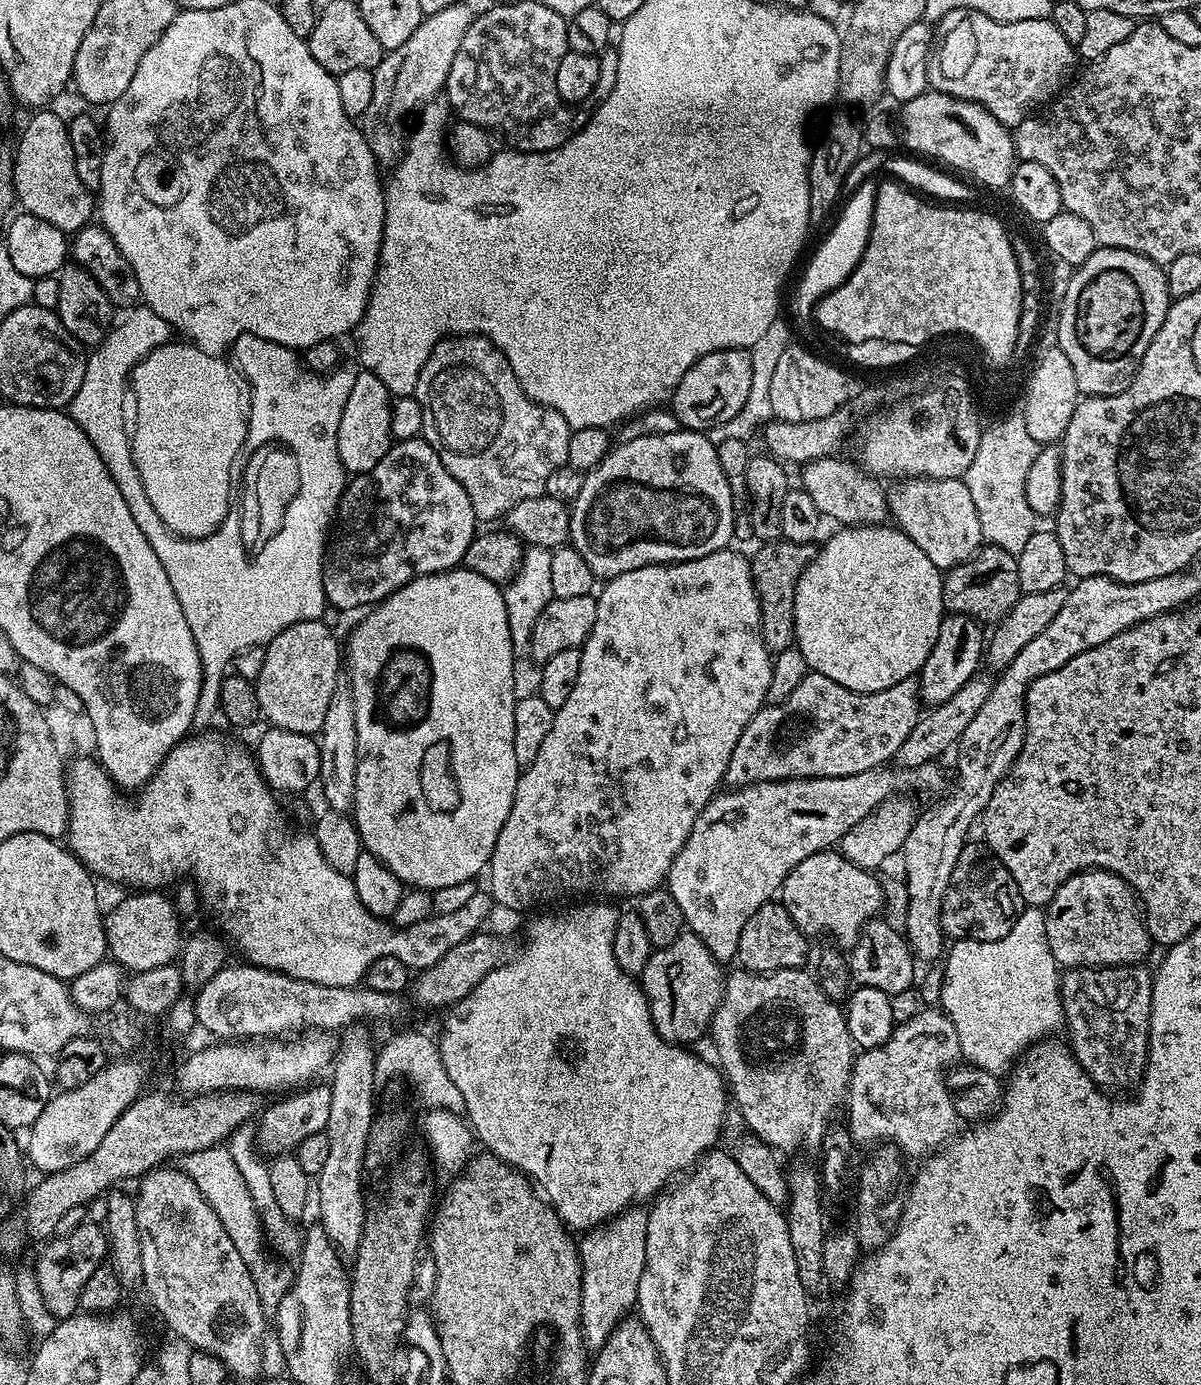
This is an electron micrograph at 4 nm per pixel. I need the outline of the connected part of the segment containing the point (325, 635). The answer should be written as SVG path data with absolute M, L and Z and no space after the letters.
M323 619L298 622L282 630L264 648L266 662L262 662L262 674L254 683L260 715L271 727L315 737L326 722L330 697L342 679L342 644L324 623Z

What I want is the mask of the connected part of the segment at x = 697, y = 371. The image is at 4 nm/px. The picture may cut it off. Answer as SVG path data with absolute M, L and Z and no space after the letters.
M727 348L706 354L686 370L686 374L678 382L675 392L672 393L670 411L678 418L681 429L694 432L704 432L716 428L724 422L730 421L742 410L750 393L750 384L753 381L753 367L751 354L747 348Z

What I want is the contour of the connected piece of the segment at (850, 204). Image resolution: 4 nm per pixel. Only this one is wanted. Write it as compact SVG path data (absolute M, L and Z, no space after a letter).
M874 180L864 181L853 192L846 204L841 205L839 209L841 212L836 222L800 276L800 285L796 288L796 312L798 315L811 317L820 299L828 292L833 292L856 269L865 252L866 242L869 240L869 230L874 214L874 198L877 197L876 185Z

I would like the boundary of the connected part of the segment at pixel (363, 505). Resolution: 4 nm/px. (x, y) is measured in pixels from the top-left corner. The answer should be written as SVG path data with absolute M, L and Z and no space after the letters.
M427 440L395 441L372 470L355 475L345 485L321 563L324 599L340 610L362 610L375 605L414 578L463 565L466 550L477 533L478 521L466 490L462 490L458 478L442 466L442 458L438 458Z

